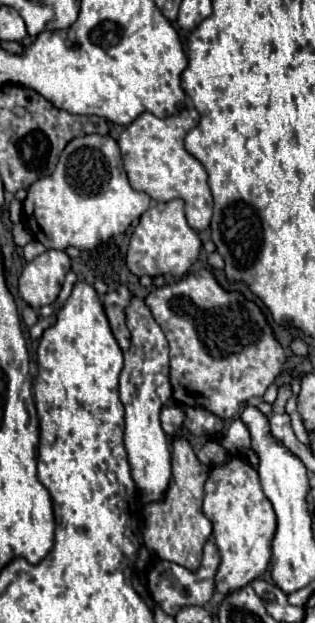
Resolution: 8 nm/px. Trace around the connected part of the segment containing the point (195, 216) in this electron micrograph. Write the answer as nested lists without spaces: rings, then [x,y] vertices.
[[[184,108],[182,112],[168,118],[156,118],[150,112],[142,112],[130,126],[124,128],[118,138],[118,146],[122,150],[124,170],[132,188],[146,192],[150,198],[160,202],[182,198],[186,204],[184,212],[188,224],[194,230],[204,230],[208,228],[212,218],[212,194],[208,188],[208,174],[204,166],[184,150],[184,136],[198,124],[198,120],[200,114],[196,108]]]

